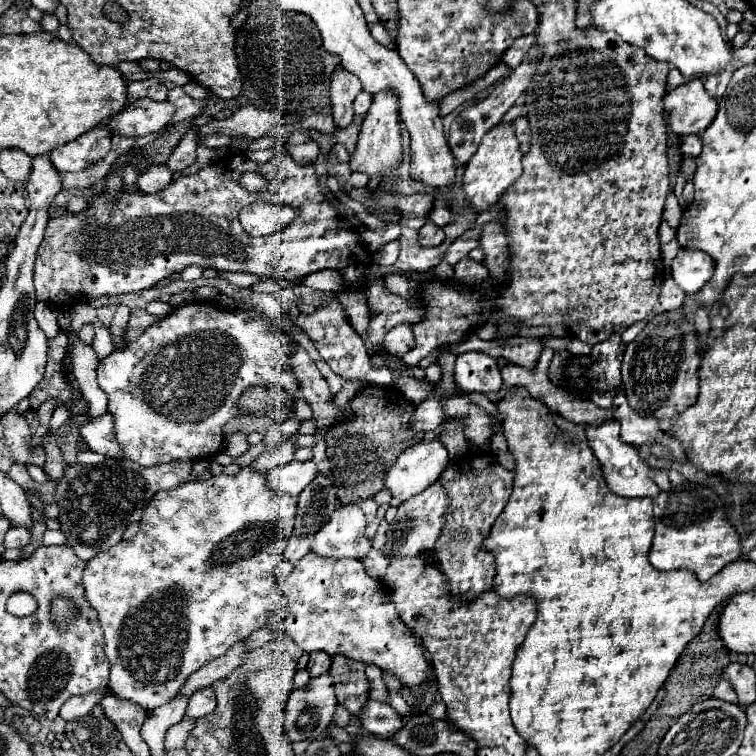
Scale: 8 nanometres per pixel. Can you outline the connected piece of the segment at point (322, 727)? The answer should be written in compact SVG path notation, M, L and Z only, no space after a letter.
M323 674L317 678L311 678L303 688L293 690L287 708L283 710L283 726L285 726L285 736L291 742L301 742L301 740L317 740L321 736L327 734L327 726L331 724L333 712L335 712L335 692L333 692L333 684L331 684L331 676Z

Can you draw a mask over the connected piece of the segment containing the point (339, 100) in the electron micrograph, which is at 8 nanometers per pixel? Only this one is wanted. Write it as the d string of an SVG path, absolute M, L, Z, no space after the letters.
M337 66L331 74L331 102L333 102L333 120L339 130L347 128L353 120L353 100L361 92L361 82L355 74Z

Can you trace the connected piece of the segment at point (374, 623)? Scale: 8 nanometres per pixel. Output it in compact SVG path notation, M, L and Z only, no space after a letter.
M307 552L279 586L287 598L287 634L303 652L323 650L331 656L343 654L351 660L375 664L391 670L407 688L417 688L429 676L425 650L409 636L407 626L391 608L391 600L387 600L383 584L367 576L361 560L335 560Z

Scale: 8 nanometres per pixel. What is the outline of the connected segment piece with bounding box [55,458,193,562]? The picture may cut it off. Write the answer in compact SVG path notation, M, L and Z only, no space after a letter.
M105 458L99 466L67 464L63 478L59 478L55 486L55 500L59 504L57 520L61 524L61 532L67 536L67 546L71 546L85 562L99 552L109 550L121 542L129 524L139 522L141 512L157 492L189 482L191 466L191 462L171 462L143 468L141 464L125 458Z

